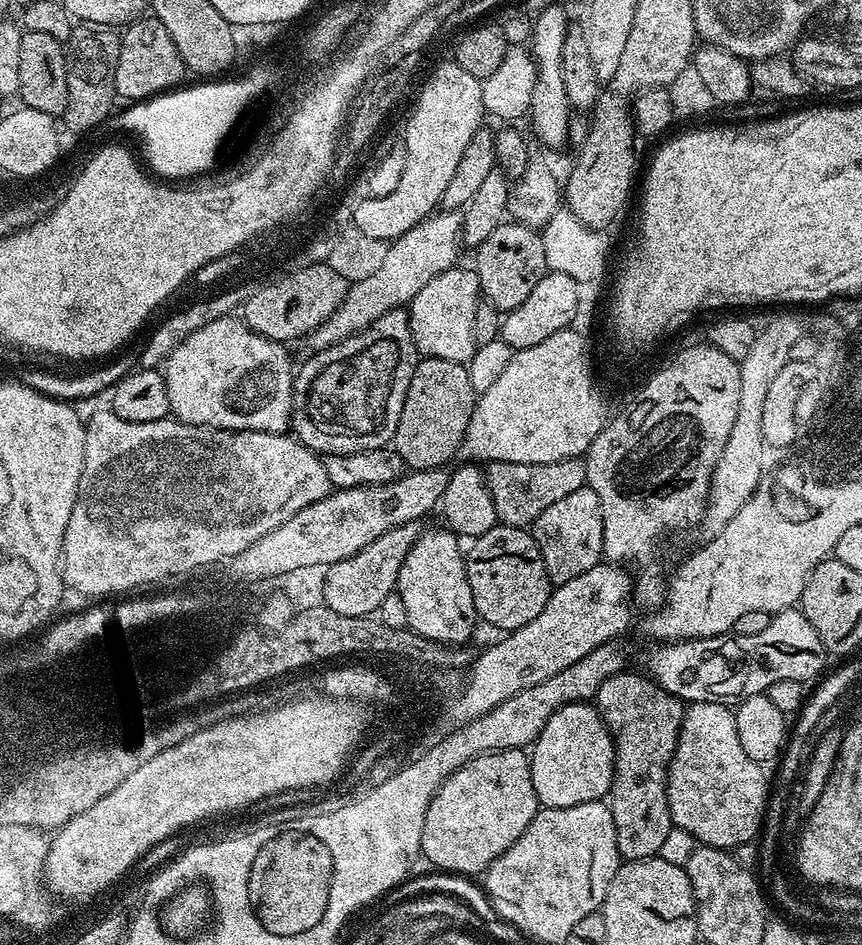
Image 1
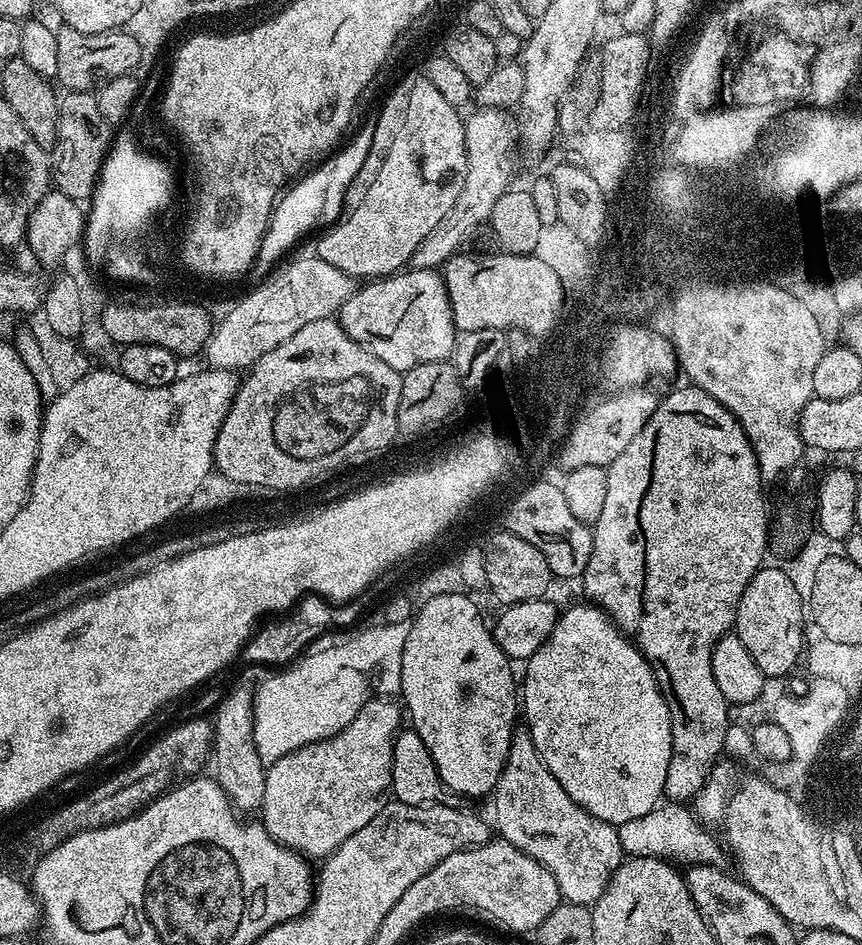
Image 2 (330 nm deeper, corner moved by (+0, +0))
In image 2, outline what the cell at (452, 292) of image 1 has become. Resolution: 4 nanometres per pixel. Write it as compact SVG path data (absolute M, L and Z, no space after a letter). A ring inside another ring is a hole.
M408 268L357 287L356 293L340 307L338 319L346 334L354 338L354 342L364 345L375 356L382 358L386 366L401 374L426 362L447 361L456 350L458 333L450 310L450 298L444 285L444 277L435 268L430 270Z

